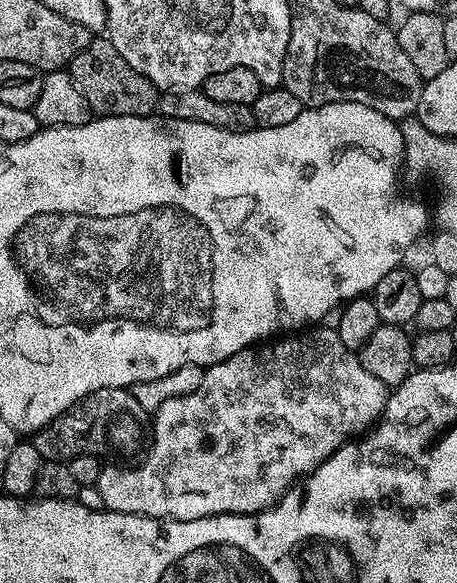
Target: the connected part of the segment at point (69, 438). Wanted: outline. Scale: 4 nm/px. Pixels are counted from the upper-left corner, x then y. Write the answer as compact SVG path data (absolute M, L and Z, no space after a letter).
M104 388L95 390L90 396L85 397L74 408L68 408L59 418L51 421L46 428L41 428L32 437L31 442L35 450L39 450L42 461L59 460L68 462L83 454L100 457L103 452L109 451L113 456L133 456L141 448L141 439L147 436L147 420L139 402L133 397L128 388Z

